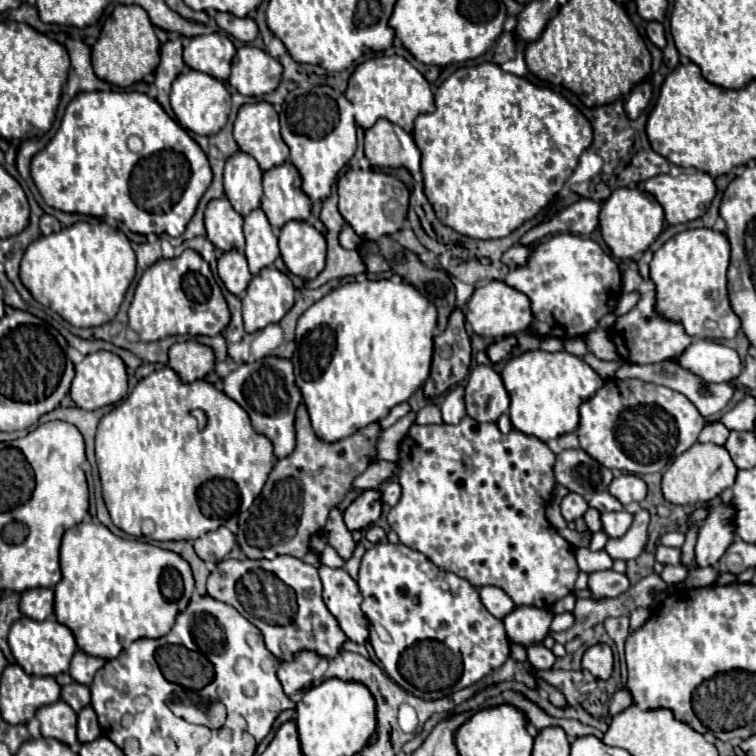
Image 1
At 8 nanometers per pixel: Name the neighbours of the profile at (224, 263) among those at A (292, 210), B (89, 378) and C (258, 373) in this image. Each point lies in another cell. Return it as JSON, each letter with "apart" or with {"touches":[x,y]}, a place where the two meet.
{"A":"apart","B":"apart","C":"apart"}

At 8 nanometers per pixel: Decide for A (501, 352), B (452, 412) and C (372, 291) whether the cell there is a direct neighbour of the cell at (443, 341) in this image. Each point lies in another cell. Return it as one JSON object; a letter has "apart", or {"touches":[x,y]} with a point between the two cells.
{"A":"apart","B":{"touches":[450,389]},"C":{"touches":[431,360]}}

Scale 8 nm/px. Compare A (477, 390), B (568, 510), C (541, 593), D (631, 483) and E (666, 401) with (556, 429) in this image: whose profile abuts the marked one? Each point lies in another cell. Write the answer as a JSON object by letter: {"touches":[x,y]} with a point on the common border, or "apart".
{"A":{"touches":[506,390]},"B":"apart","C":{"touches":[529,435]},"D":"apart","E":{"touches":[584,401]}}

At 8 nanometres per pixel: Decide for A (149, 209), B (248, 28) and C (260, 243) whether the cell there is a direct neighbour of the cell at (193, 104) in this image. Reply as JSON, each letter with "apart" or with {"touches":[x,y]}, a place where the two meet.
{"A":{"touches":[180,125]},"B":"apart","C":"apart"}

